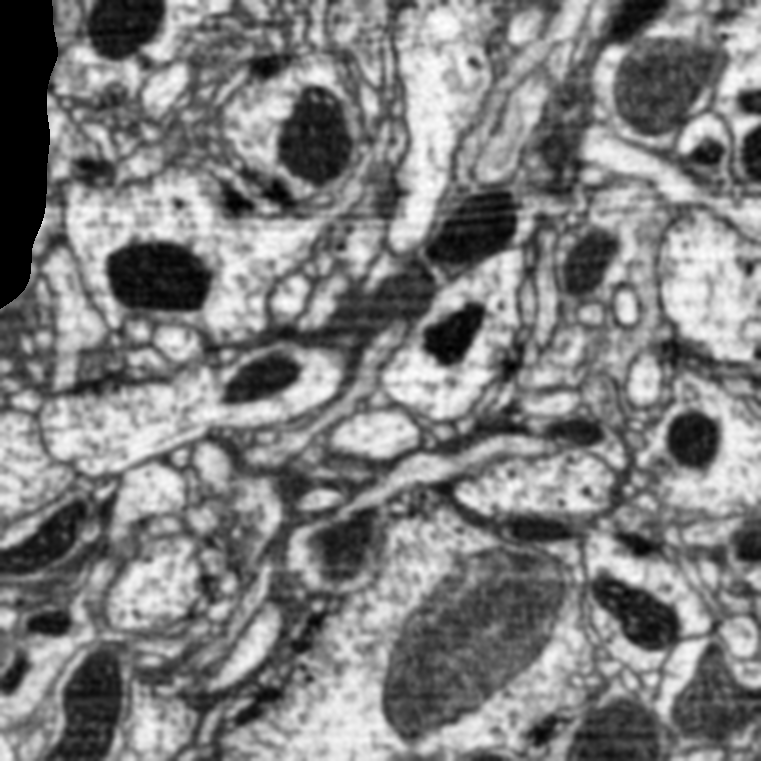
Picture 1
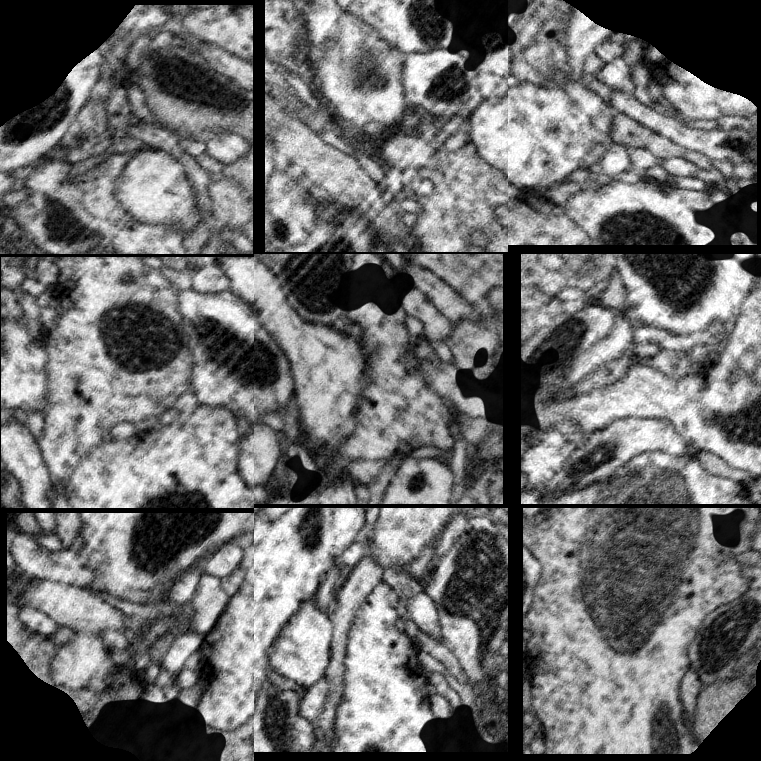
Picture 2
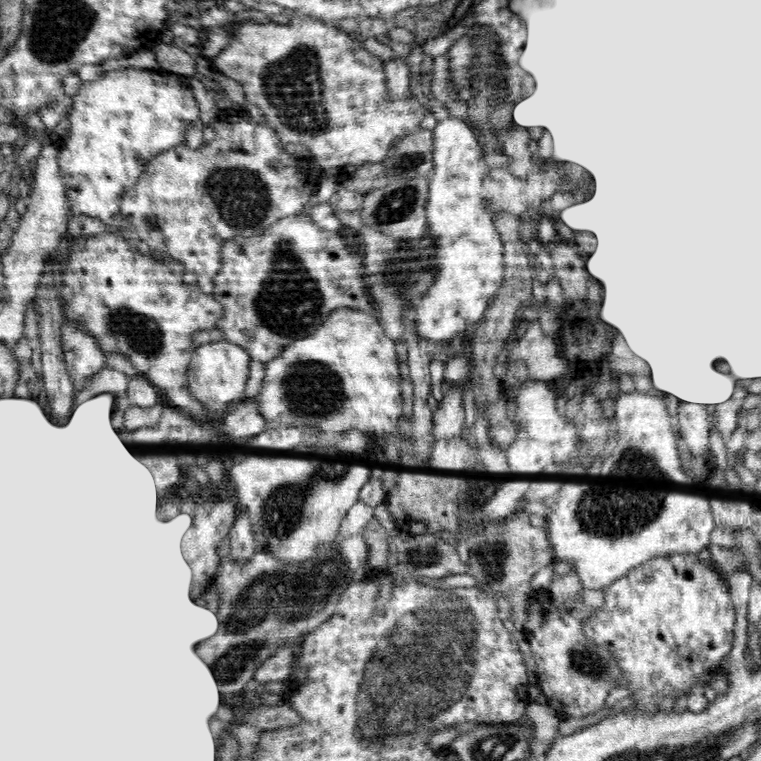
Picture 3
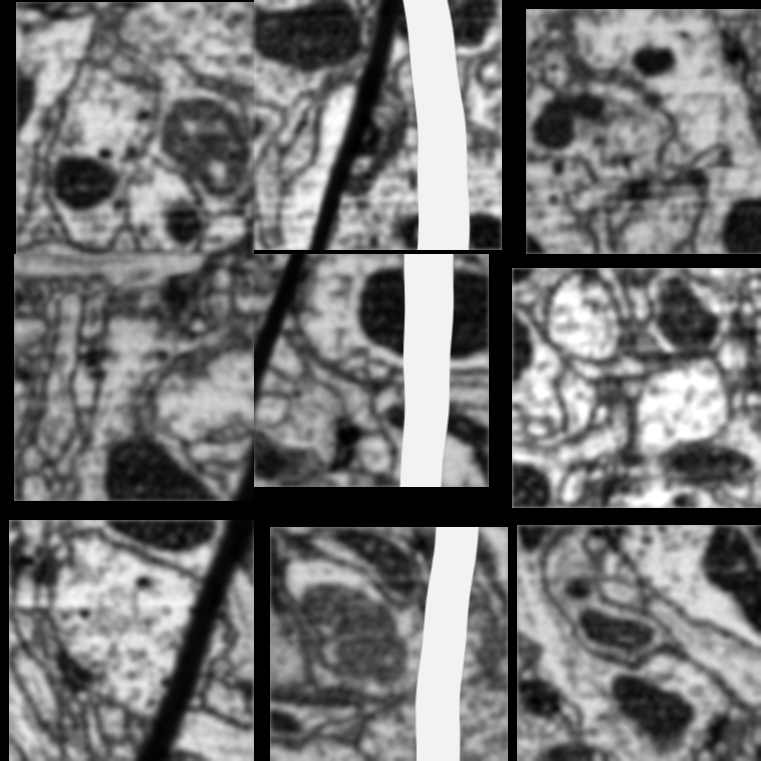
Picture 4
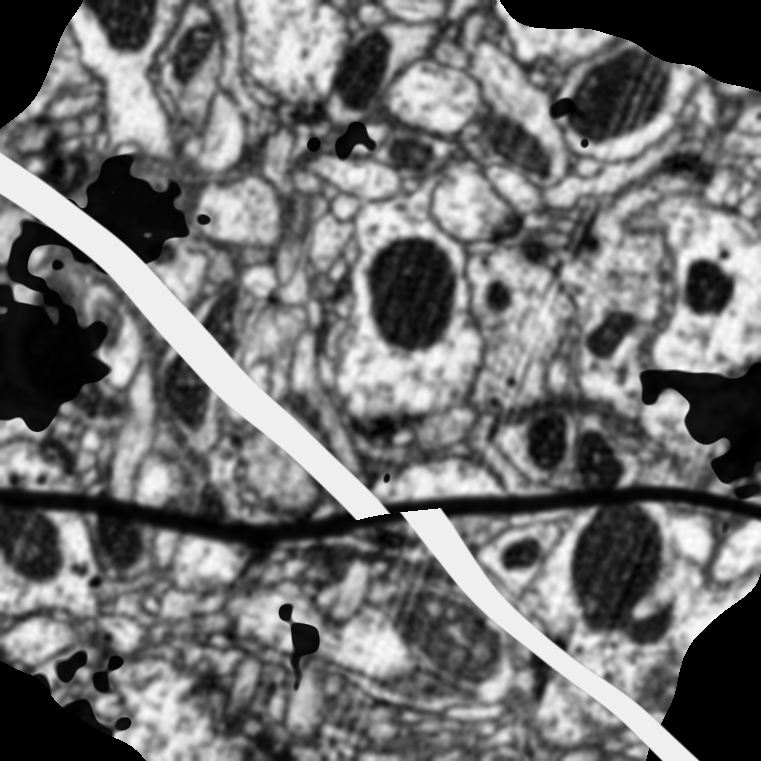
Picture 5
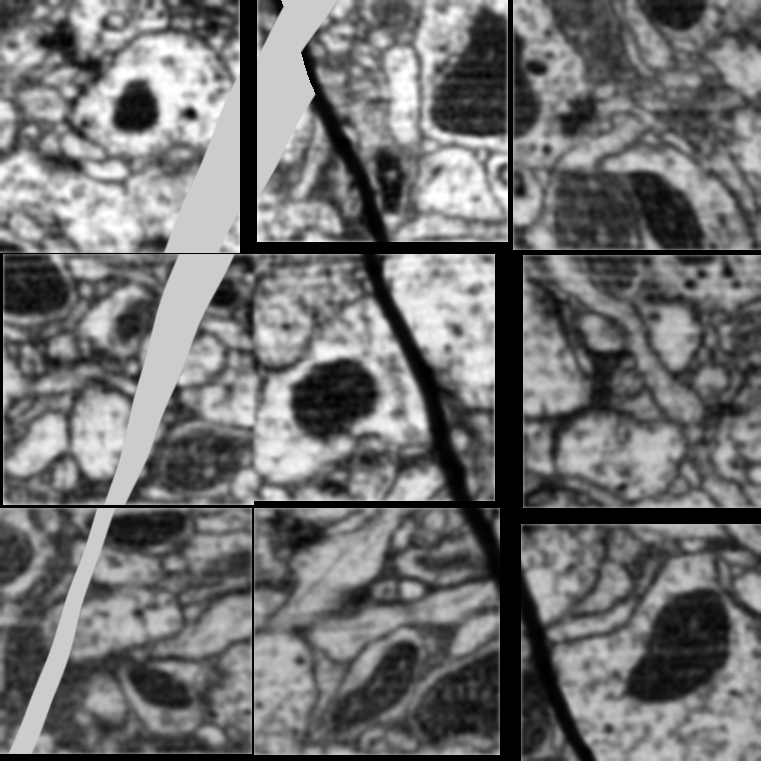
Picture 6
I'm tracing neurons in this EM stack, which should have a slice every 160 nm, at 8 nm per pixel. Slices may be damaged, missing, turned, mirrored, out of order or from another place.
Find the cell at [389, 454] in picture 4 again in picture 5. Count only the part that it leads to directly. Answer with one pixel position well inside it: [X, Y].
[260, 281]

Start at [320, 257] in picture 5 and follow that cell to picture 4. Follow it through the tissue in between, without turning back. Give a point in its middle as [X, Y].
[476, 396]

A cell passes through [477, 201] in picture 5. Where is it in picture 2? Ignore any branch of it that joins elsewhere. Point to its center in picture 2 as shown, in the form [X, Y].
[257, 449]

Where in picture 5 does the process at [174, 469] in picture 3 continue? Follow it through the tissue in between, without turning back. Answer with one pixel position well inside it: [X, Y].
[435, 100]

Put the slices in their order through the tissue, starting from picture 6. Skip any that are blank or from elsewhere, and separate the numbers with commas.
6, 5, 4, 3, 2, 1

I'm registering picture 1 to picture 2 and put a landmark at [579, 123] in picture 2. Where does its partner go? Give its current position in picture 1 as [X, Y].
[749, 319]

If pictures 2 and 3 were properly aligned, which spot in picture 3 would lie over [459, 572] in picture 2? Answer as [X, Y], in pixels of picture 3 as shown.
[301, 557]

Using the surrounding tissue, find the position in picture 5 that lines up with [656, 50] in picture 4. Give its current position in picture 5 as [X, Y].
[717, 291]

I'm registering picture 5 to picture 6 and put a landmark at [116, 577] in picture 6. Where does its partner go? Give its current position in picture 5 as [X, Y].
[320, 40]

